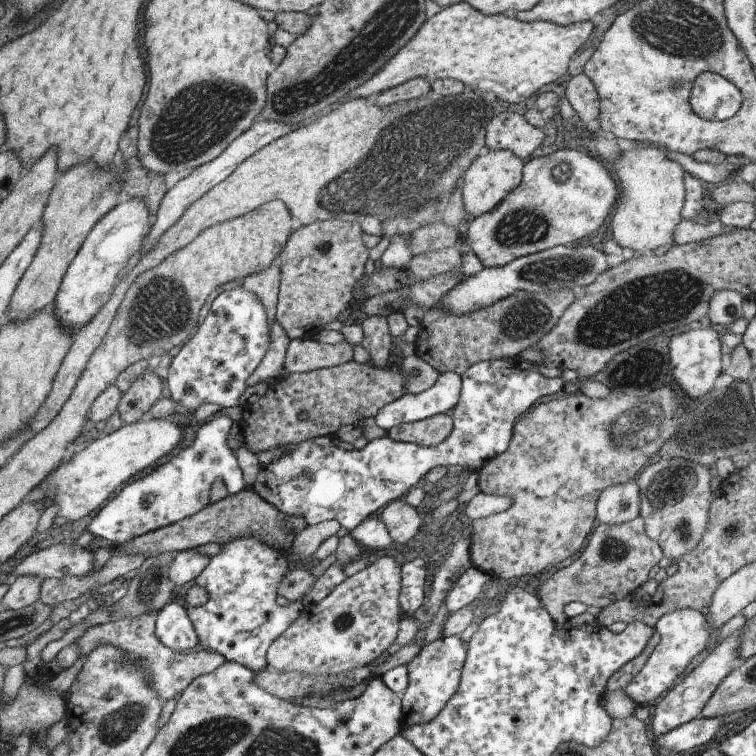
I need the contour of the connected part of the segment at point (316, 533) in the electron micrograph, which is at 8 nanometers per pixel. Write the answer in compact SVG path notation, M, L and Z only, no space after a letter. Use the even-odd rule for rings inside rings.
M327 520L307 527L294 539L291 546L292 554L302 560L302 563L308 561L320 545L331 536L336 535L340 530L341 524L337 520Z

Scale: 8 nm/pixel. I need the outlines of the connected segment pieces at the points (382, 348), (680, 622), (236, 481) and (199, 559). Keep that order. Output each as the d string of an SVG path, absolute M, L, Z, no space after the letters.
M366 316L359 325L364 332L364 340L360 345L370 354L374 366L384 370L391 355L391 337L386 316Z
M675 609L658 618L655 624L658 631L658 646L648 657L642 670L638 672L635 679L624 688L624 692L639 706L652 706L665 695L687 671L703 657L712 647L713 635L706 628L704 615L696 609Z
M228 415L211 418L199 428L195 440L188 448L171 455L166 464L158 466L150 474L126 484L110 502L101 507L92 517L88 530L98 541L126 544L138 536L146 536L158 528L166 528L198 514L202 508L213 504L211 488L216 478L222 477L229 495L243 491L247 486L239 468L235 451L228 447L227 436L233 424Z
M196 548L180 551L170 564L168 578L170 578L170 582L174 584L174 587L178 589L184 584L196 580L200 573L204 572L208 562L210 562L210 556L198 552Z

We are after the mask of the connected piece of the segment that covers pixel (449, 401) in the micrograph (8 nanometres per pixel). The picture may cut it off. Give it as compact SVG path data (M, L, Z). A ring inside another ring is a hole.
M439 373L434 386L422 394L405 394L387 404L375 416L376 424L389 431L398 424L408 424L452 410L461 394L461 375Z

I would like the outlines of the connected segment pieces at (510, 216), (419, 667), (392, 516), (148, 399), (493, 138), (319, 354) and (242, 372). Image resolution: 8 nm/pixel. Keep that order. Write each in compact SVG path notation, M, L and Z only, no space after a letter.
M558 150L554 154L547 154L542 157L532 158L529 162L526 162L523 168L523 178L520 184L512 191L496 208L492 208L490 212L477 216L468 227L468 231L464 236L461 236L460 245L464 245L464 248L473 251L474 254L479 258L482 265L486 268L500 268L510 264L517 258L528 256L532 253L538 253L545 251L546 249L558 246L558 245L572 245L590 234L594 234L606 220L608 216L612 214L614 206L616 206L616 200L618 200L618 186L616 186L616 179L610 174L610 171L606 169L604 162L601 162L597 158L592 158L588 154L578 152L576 150Z
M458 636L441 637L429 643L425 650L419 652L409 662L407 665L408 688L401 695L404 708L402 727L410 727L412 724L428 724L446 706L450 696L454 696L460 684L462 666L466 660L466 646L467 644L464 644Z
M404 498L393 500L383 507L380 520L386 526L392 540L398 544L406 544L419 536L423 526L420 519L422 511L408 504Z
M151 370L146 372L144 376L139 376L138 380L134 380L132 388L124 393L117 408L121 421L127 425L137 423L140 419L147 417L154 403L162 397L162 386L164 386L162 380Z
M496 112L486 124L485 146L488 150L508 149L522 160L544 142L544 132L532 126L525 116L516 112Z
M291 340L283 366L290 373L305 373L321 368L342 366L354 360L354 345L343 341L337 344L308 340Z
M246 288L224 290L210 304L210 311L194 336L184 344L170 364L170 398L183 410L194 413L202 404L236 406L248 386L248 378L258 368L272 344L272 328L260 298Z

